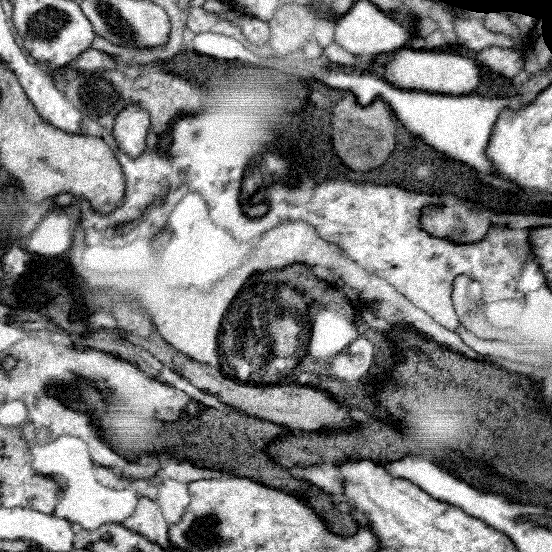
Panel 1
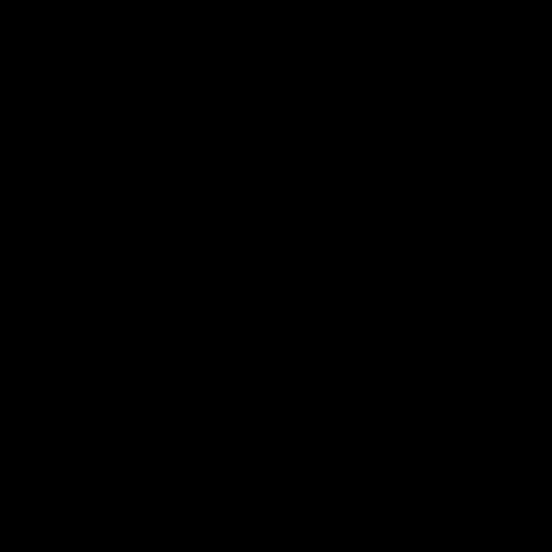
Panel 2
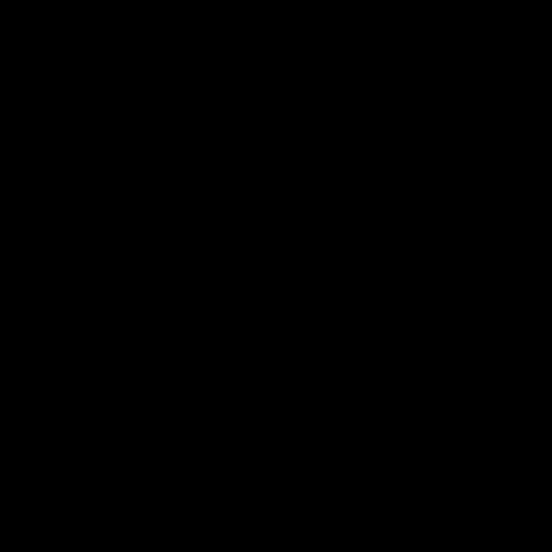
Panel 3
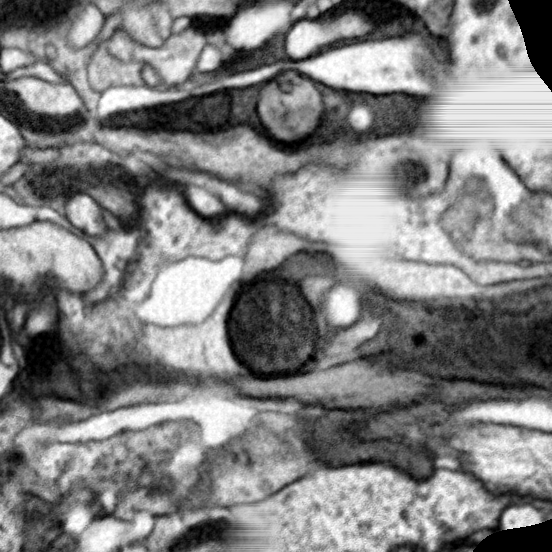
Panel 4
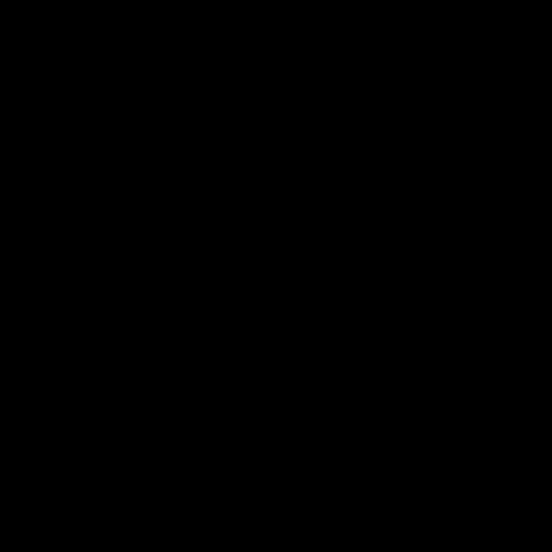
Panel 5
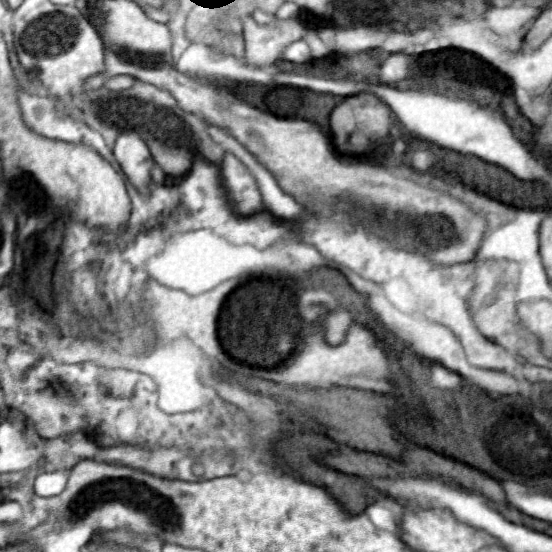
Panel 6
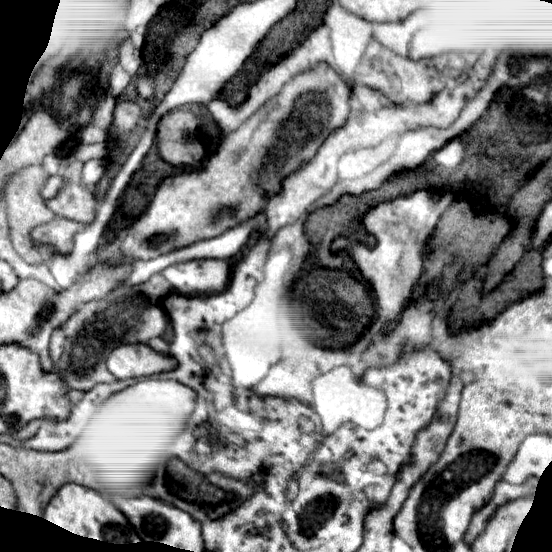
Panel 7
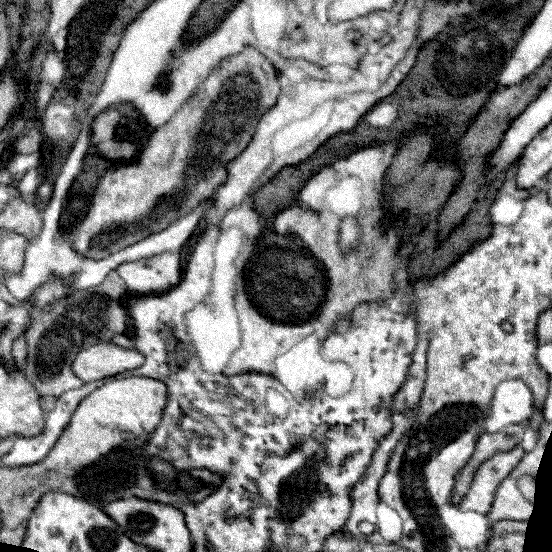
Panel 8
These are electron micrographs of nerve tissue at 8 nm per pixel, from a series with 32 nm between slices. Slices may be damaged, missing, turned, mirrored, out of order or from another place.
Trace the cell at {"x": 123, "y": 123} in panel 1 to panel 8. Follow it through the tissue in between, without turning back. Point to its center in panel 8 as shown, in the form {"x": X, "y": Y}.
{"x": 104, "y": 359}

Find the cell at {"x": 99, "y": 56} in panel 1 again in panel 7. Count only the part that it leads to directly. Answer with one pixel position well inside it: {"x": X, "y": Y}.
{"x": 57, "y": 343}

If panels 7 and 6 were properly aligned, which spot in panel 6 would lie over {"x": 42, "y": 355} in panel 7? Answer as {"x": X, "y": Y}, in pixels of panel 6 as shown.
{"x": 106, "y": 74}

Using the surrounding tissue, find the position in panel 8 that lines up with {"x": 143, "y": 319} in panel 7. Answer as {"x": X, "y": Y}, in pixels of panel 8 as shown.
{"x": 101, "y": 319}

